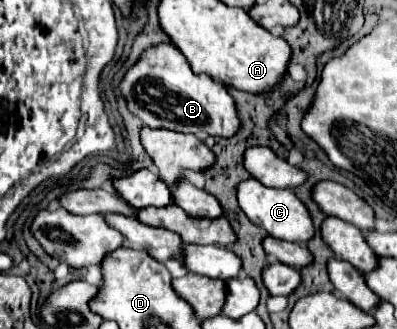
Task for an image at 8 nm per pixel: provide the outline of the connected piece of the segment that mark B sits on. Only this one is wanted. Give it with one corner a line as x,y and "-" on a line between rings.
161,43
153,49
147,49
135,67
125,75
121,83
121,91
129,103
129,111
133,111
147,127
165,127
179,133
193,133
199,139
209,135
213,137
233,137
241,129
241,119
237,113
237,103
229,95
227,87
221,81
211,79
209,75
195,75
191,71
189,61
181,55
181,51
171,43

